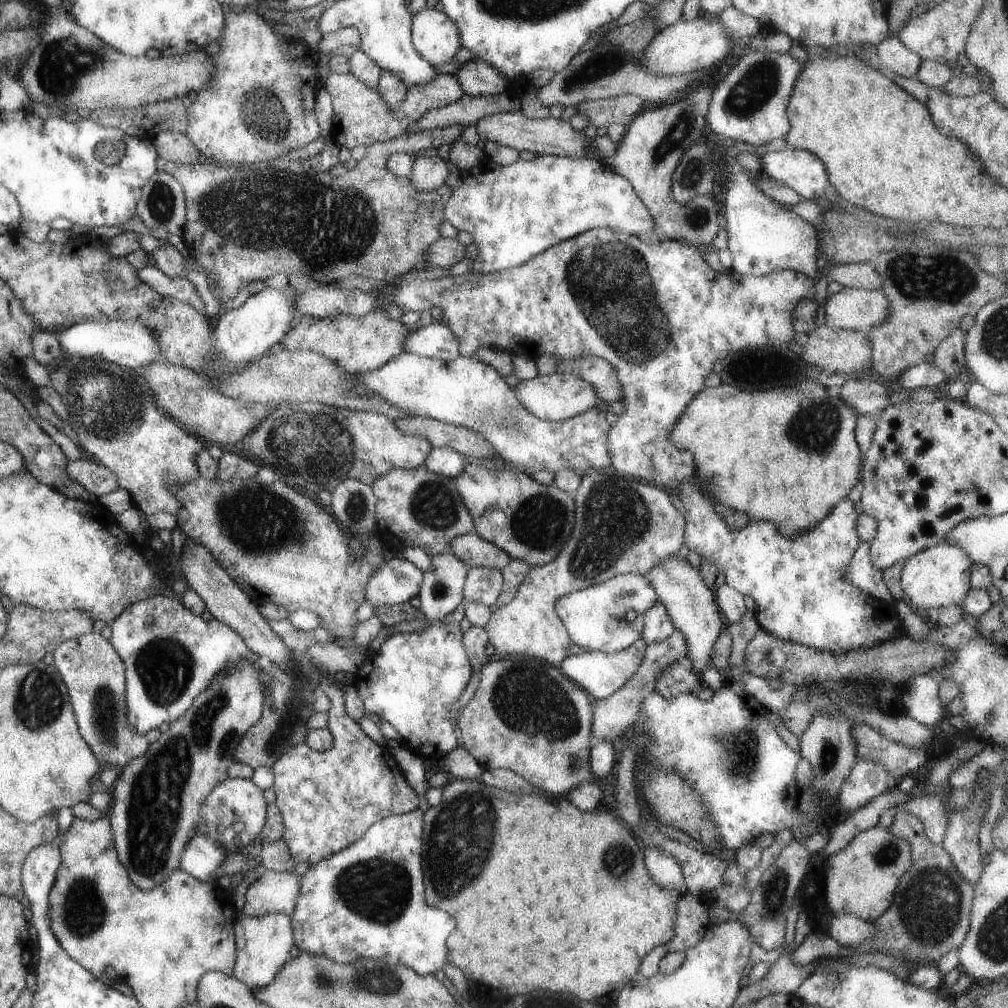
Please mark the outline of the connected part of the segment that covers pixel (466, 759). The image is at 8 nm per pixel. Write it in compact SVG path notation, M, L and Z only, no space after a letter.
M459 744L442 755L436 764L436 770L463 780L477 780L482 771L477 761Z

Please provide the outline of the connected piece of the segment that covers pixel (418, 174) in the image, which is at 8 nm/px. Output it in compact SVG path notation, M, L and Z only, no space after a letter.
M432 153L414 160L411 172L406 176L417 192L429 192L444 186L449 175L447 160Z

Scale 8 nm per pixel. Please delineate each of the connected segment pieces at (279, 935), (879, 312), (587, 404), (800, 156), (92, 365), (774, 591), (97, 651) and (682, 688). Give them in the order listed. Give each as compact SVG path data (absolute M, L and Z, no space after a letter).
M240 911L233 926L235 956L232 977L242 982L249 990L263 988L273 982L273 977L287 958L294 952L292 920L287 914L272 912L257 918L247 918Z
M842 287L823 304L825 325L866 333L887 318L889 302L879 291Z
M549 373L537 375L530 380L517 382L512 388L512 396L517 398L517 402L531 412L537 418L549 421L562 421L573 418L589 408L595 408L602 402L601 398L595 394L595 390L590 384L583 382L581 378L569 373Z
M785 145L781 150L763 152L759 162L763 174L795 191L803 201L817 200L830 187L823 164L809 151Z
M61 355L59 362L56 365L52 365L49 369L49 386L61 396L67 412L69 413L68 424L72 429L73 434L75 434L75 440L77 446L83 450L84 454L88 458L92 458L103 465L109 472L111 476L115 478L115 486L121 488L130 496L132 506L137 507L139 514L142 517L149 516L157 512L168 512L169 514L177 514L177 510L181 508L175 492L189 480L195 480L198 477L196 458L198 453L201 452L203 448L203 442L195 436L196 434L191 434L182 425L180 425L174 418L171 418L168 414L165 414L153 400L150 390L142 384L141 377L139 376L138 370L129 369L127 367L115 366L115 364L109 364L104 360L99 360L99 358L75 358L75 356Z
M685 480L676 490L681 508L683 508L685 552L695 552L699 558L711 562L716 574L723 576L723 582L739 594L750 596L755 603L754 613L757 624L771 636L819 650L819 652L851 652L881 644L900 633L902 624L892 602L877 600L849 584L846 577L849 560L859 544L855 532L855 513L853 503L847 497L837 502L829 514L819 521L817 526L793 534L791 538L783 536L777 526L771 522L750 520L741 530L735 530L713 510L713 499L699 486Z
M92 630L83 633L77 637L61 642L52 651L52 665L63 679L66 691L68 692L69 704L75 716L77 730L81 738L87 743L93 756L102 767L114 767L117 770L122 769L127 762L143 754L148 748L147 740L143 734L135 734L131 726L125 722L125 702L123 702L124 693L124 668L119 656L110 642L107 641L98 632Z
M687 659L673 662L655 680L655 692L669 700L678 694L697 694L704 686L703 682L690 667Z

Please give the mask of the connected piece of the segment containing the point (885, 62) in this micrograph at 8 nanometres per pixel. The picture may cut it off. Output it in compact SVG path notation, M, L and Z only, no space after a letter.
M897 35L887 36L874 46L873 54L879 60L880 71L888 75L899 74L913 78L922 60L911 50L907 50Z

